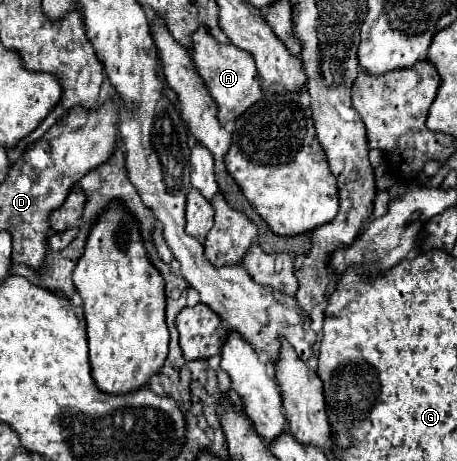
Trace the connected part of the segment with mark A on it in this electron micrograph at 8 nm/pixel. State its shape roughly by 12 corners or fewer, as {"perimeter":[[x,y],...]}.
{"perimeter":[[191,35],[191,57],[219,121],[263,97],[251,53]]}

